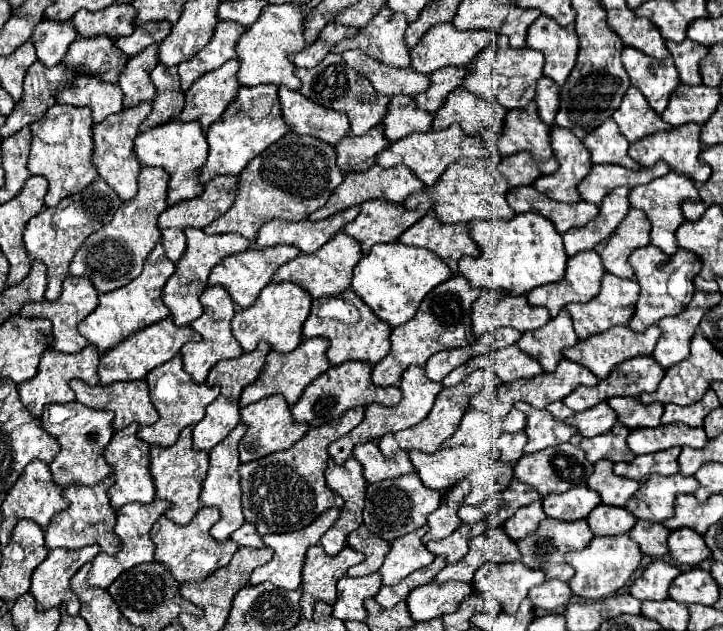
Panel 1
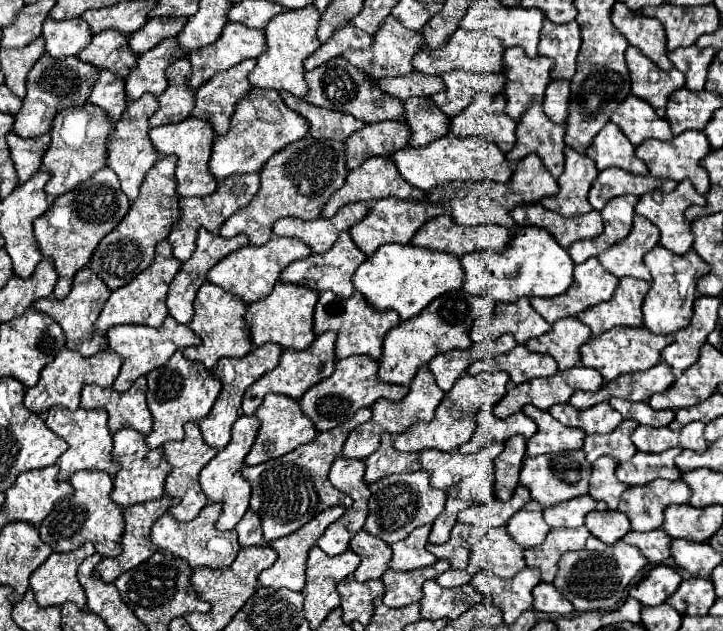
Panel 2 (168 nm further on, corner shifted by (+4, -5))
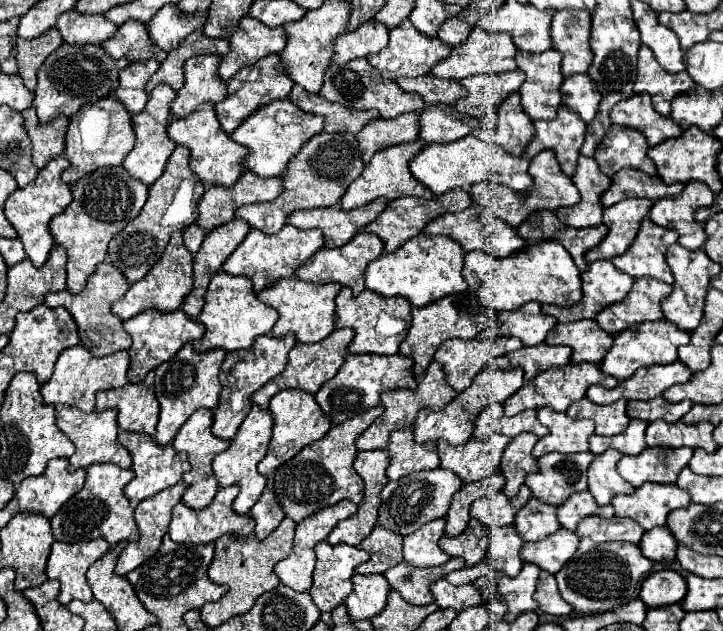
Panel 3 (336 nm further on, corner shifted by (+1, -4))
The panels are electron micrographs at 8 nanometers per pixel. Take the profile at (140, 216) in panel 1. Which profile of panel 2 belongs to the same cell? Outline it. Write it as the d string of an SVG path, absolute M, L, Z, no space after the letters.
M161 157L145 175L147 181L143 181L141 185L141 193L139 197L131 203L125 219L121 219L121 223L101 239L101 243L97 245L97 249L93 251L87 267L97 273L103 283L113 291L119 289L127 283L131 283L141 271L145 271L151 261L153 261L153 253L155 253L155 245L163 239L167 239L173 221L177 219L177 209L165 209L163 201L169 197L173 199L175 195L175 157Z

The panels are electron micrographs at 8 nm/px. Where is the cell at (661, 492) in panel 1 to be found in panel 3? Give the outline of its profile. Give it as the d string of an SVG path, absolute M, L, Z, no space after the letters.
M644 484L632 496L612 498L616 516L638 522L644 530L664 526L666 518L676 508L686 508L690 494L676 484Z

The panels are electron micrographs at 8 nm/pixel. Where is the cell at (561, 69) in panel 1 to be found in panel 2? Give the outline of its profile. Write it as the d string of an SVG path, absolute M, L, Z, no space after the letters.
M545 19L539 39L539 55L551 57L555 61L555 67L551 71L551 79L563 79L569 81L575 75L575 59L581 45L579 25L575 21L555 25Z

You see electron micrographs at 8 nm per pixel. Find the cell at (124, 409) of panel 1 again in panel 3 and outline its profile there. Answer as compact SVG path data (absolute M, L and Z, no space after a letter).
M150 372L138 384L126 384L124 388L102 390L96 394L96 410L118 410L120 430L144 432L154 436L158 424L158 400L154 394L154 372Z

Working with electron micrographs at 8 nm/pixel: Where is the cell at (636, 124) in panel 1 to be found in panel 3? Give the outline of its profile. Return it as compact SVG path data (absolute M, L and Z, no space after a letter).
M632 94L630 98L618 102L610 114L614 124L636 128L644 132L650 146L656 146L668 138L682 134L682 128L668 116L658 114L652 108L648 94Z

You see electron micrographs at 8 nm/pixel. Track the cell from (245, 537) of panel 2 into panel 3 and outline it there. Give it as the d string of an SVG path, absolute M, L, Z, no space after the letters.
M268 478L266 492L264 492L262 498L252 506L250 512L252 512L254 520L256 520L254 534L256 534L258 540L264 540L266 536L270 536L270 534L276 530L276 526L286 518L284 510L280 510L280 502L276 502L272 478Z

